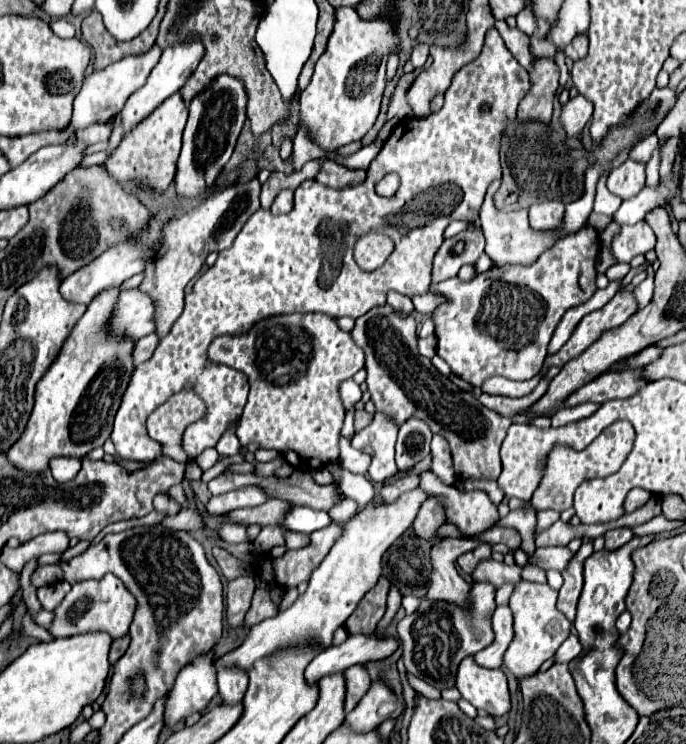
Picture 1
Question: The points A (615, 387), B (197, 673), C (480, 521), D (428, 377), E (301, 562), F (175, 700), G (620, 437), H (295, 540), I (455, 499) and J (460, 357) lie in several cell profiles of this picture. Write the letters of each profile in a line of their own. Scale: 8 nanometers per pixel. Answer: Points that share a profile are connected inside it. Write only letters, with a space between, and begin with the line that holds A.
A
B F
C I
D
E
G
H
J

